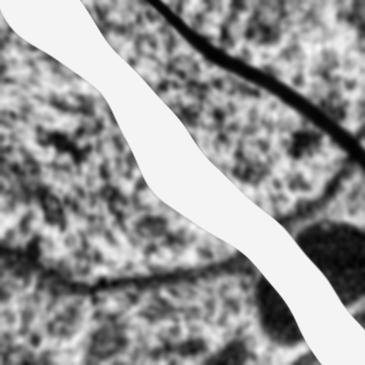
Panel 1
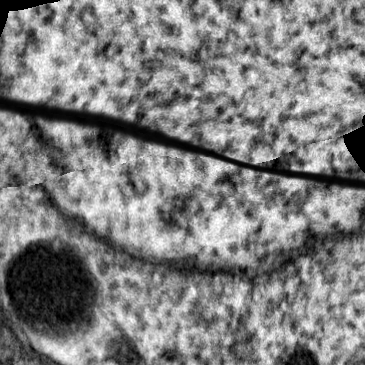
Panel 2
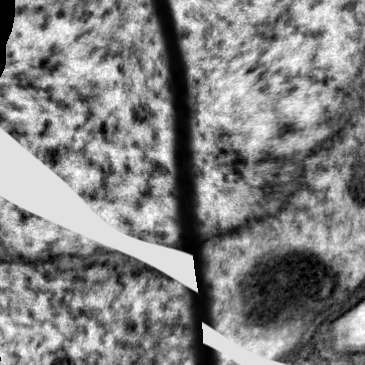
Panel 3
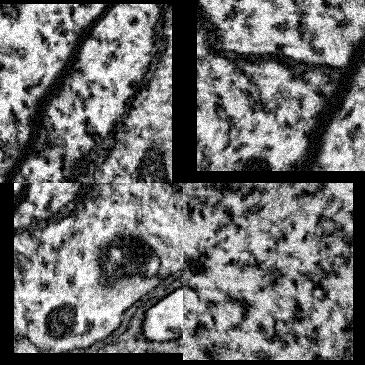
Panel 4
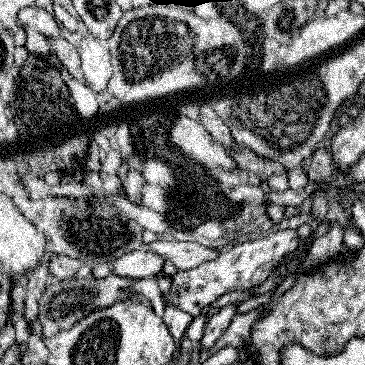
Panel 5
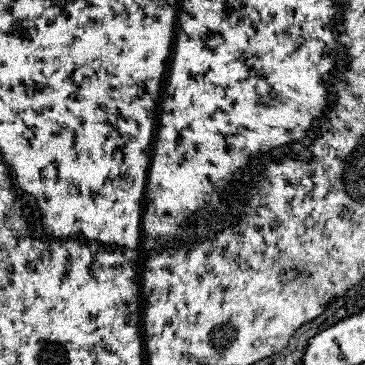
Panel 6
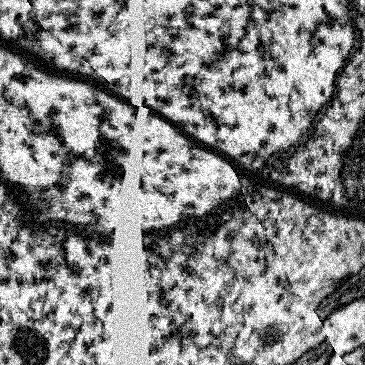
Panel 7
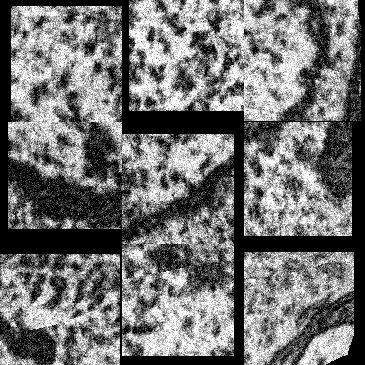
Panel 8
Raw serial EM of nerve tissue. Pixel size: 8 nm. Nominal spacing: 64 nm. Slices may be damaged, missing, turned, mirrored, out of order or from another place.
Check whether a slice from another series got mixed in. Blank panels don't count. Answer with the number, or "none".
5

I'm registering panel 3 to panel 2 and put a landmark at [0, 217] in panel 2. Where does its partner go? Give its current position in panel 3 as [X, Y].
[346, 224]

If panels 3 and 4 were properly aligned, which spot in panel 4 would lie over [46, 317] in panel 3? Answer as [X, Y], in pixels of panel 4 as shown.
[246, 122]

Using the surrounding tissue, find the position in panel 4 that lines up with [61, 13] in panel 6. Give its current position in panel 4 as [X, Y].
[226, 197]

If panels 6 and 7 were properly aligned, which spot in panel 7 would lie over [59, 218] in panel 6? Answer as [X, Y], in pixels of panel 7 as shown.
[37, 214]

